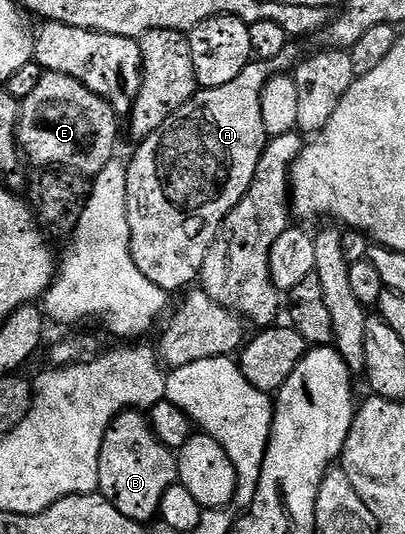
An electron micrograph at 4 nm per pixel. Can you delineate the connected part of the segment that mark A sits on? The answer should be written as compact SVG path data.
M290 42L283 50L283 54L279 54L279 58L274 60L254 59L245 67L243 74L239 74L239 78L234 78L231 82L227 82L227 86L215 86L214 88L201 88L193 95L183 106L179 106L179 110L175 110L175 114L171 114L171 118L167 118L167 122L163 122L163 126L159 126L159 130L155 130L155 134L151 134L146 140L140 141L136 145L137 153L127 160L127 222L131 226L131 252L135 258L135 264L139 266L139 270L143 270L143 274L147 278L151 278L151 282L155 282L155 286L159 286L164 292L176 294L180 288L188 289L189 283L196 281L201 275L201 267L207 258L207 254L211 250L211 246L217 237L217 231L221 228L221 223L227 218L227 214L241 199L247 194L247 190L252 186L255 178L255 170L259 170L259 158L263 158L265 148L269 145L270 136L263 126L263 110L261 109L261 95L263 94L263 86L267 86L267 82L273 76L285 74L290 71L298 63L296 43Z

